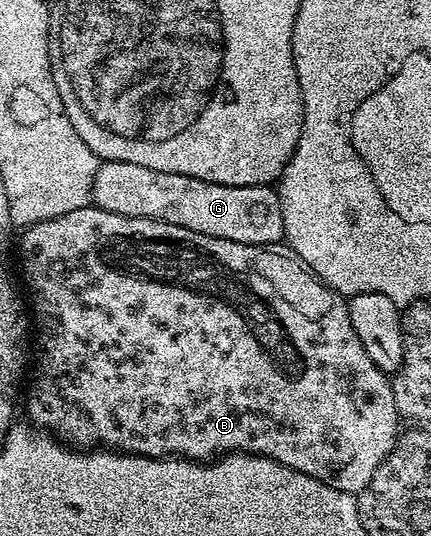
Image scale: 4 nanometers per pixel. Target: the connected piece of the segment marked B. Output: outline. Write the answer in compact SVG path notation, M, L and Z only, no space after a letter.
M86 206L79 210L71 210L71 214L59 214L59 218L44 220L38 224L28 225L21 236L21 276L25 279L24 291L27 293L28 303L31 305L31 320L35 325L35 359L31 364L33 377L28 377L27 391L23 396L23 408L29 411L28 423L60 438L66 445L78 450L105 449L115 452L129 452L132 456L151 456L153 458L180 458L182 460L196 460L198 462L212 462L220 457L227 456L231 452L246 452L252 456L266 456L291 470L299 470L299 474L307 474L327 486L331 486L340 492L362 492L375 478L375 470L391 454L391 450L397 445L399 431L399 417L395 406L395 394L393 393L392 379L375 362L368 357L359 334L355 332L349 317L349 305L346 297L316 276L299 258L294 248L282 242L279 244L244 244L243 242L231 242L227 238L211 238L207 234L195 234L195 230L183 230L183 226L171 226L162 220L151 218L127 218L123 214L111 214L107 210L96 206Z

